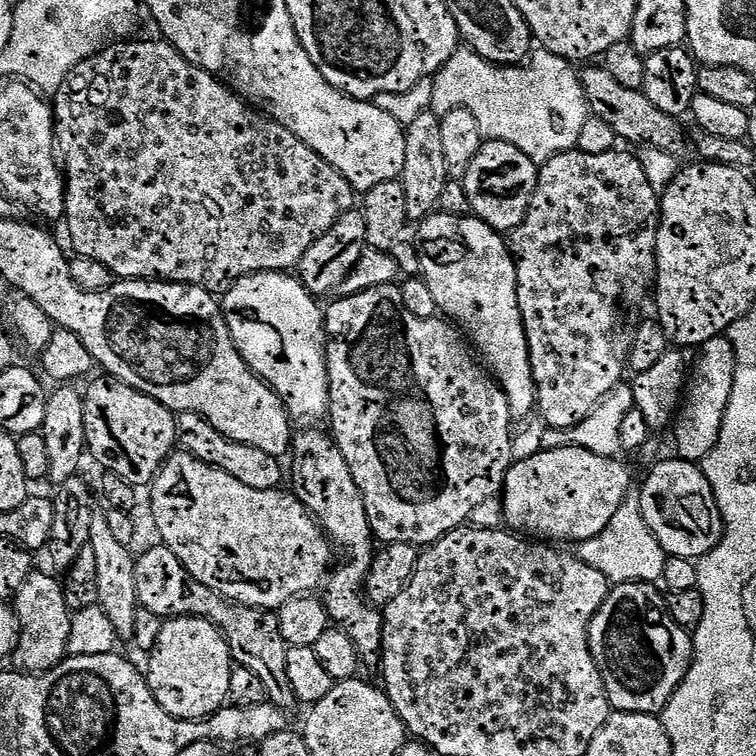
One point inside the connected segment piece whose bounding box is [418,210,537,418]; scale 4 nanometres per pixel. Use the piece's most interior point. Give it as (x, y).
(472, 275)

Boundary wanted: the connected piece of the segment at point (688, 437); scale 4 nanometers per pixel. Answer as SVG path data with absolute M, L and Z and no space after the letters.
M727 335L710 338L706 343L699 345L699 352L700 357L697 358L696 365L693 368L691 365L690 379L674 417L675 455L681 460L693 462L702 462L718 442L736 373L735 347Z

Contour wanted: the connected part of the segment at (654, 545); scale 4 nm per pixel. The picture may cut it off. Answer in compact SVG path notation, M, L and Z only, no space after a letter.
M618 514L608 523L605 532L579 545L580 559L603 573L613 585L656 582L664 575L664 547L656 541L654 534L646 526L644 517L639 514L633 516L633 520L628 521L623 520L623 515Z

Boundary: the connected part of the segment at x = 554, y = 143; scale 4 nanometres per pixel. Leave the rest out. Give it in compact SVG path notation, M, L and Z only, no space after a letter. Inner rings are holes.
M459 47L432 78L432 103L436 106L446 104L444 106L448 108L464 105L477 118L480 133L485 139L516 144L531 160L543 162L560 152L573 151L580 143L582 126L586 126L590 119L588 99L584 96L584 81L581 73L572 69L575 68L573 61L563 60L561 56L555 56L547 50L538 52L531 57L527 66L505 66L493 65L472 49Z

